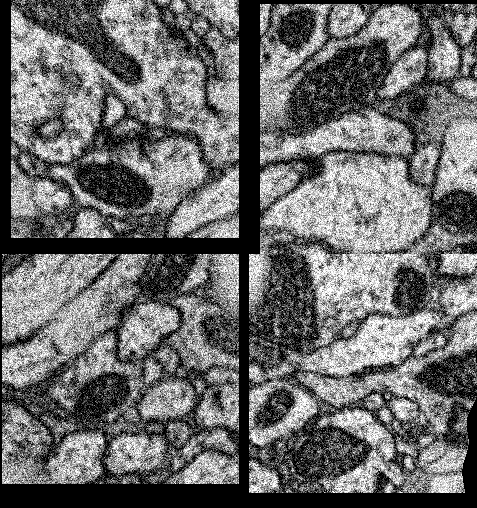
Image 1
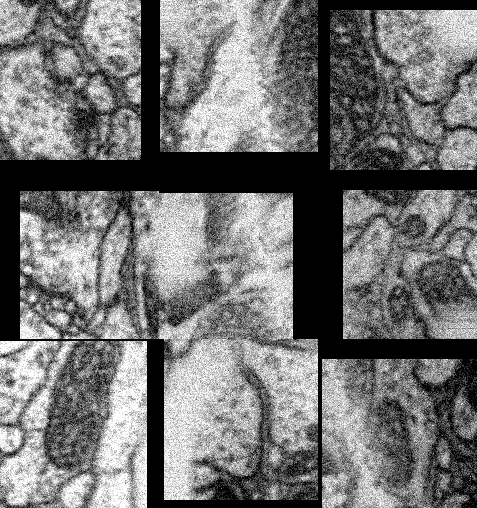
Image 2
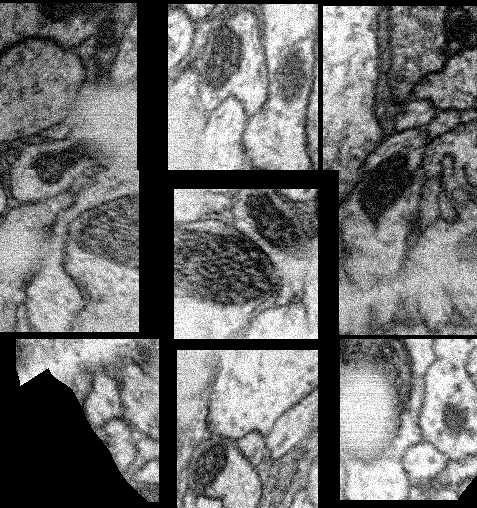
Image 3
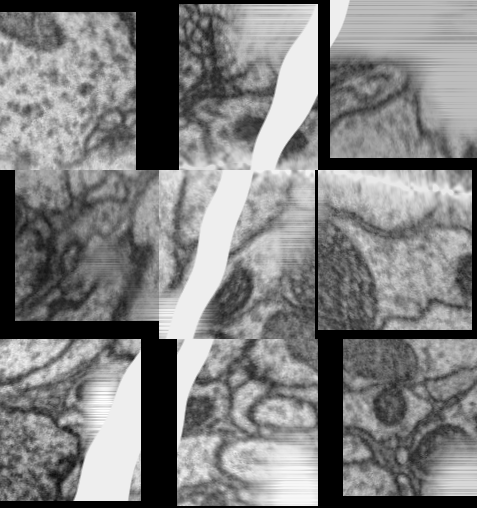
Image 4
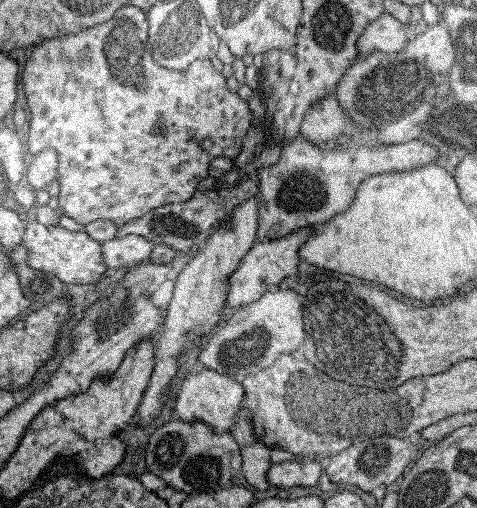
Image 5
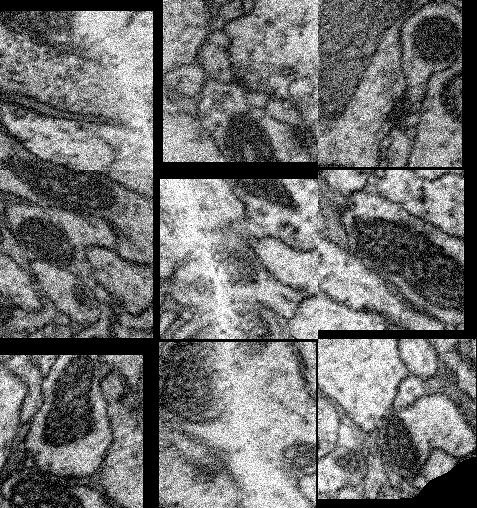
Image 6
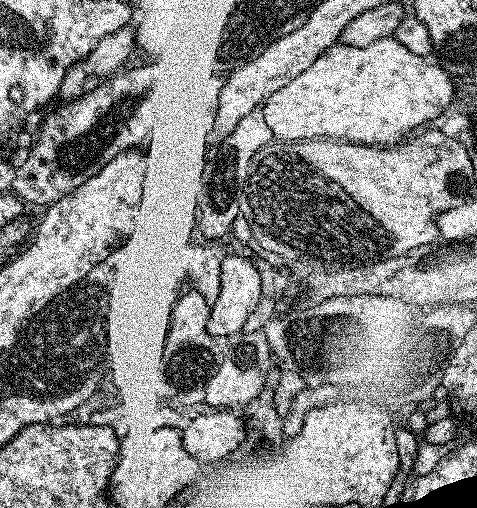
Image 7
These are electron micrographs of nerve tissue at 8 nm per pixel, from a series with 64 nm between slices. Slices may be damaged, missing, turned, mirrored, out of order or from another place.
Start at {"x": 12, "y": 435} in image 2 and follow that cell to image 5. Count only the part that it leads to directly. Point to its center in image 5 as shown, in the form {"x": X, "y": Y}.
{"x": 388, "y": 35}

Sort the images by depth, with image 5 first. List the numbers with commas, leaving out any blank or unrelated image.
5, 4, 1, 3, 6, 7, 2

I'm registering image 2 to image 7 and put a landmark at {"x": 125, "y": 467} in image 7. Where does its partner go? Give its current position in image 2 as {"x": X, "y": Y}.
{"x": 461, "y": 93}

